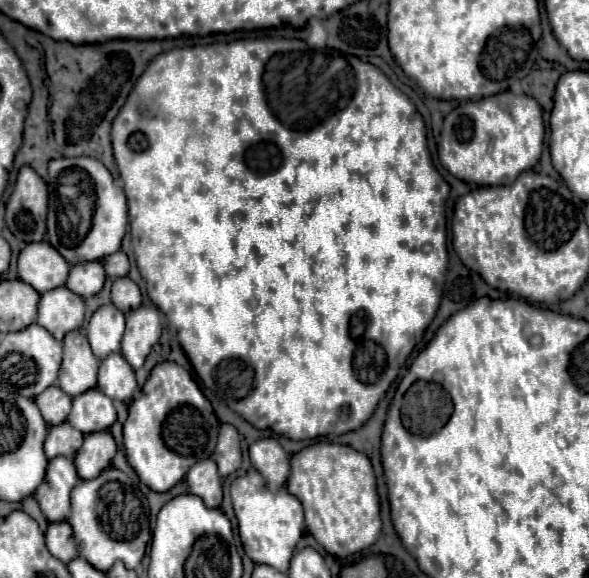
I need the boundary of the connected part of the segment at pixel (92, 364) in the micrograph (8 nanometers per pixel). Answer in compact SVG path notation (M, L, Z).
M70 331L64 337L64 359L58 371L58 387L76 397L96 387L96 367L100 359L90 349L90 343L82 331Z

